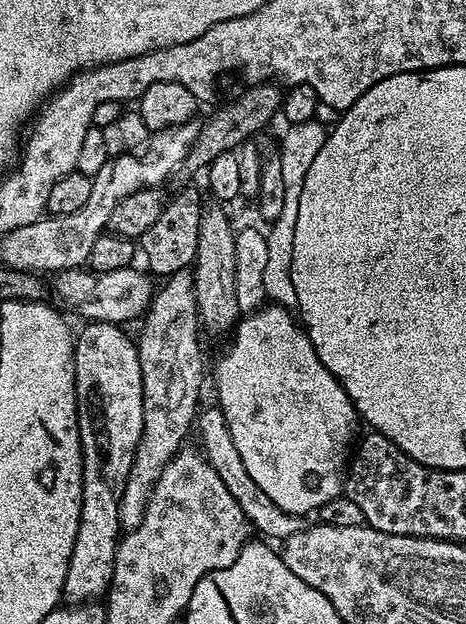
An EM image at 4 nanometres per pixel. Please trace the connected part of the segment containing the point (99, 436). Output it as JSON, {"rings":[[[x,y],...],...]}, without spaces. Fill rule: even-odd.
{"rings":[[[88,322],[83,325],[81,332],[77,331],[72,345],[72,378],[76,385],[76,417],[78,418],[78,430],[80,431],[80,445],[82,446],[82,514],[78,524],[78,538],[74,540],[74,554],[70,554],[70,566],[66,570],[66,582],[62,593],[63,599],[69,605],[86,604],[96,602],[107,593],[109,584],[112,583],[114,574],[114,558],[116,546],[122,539],[122,529],[118,518],[118,506],[122,498],[122,490],[126,490],[126,478],[130,478],[130,466],[134,466],[134,454],[138,450],[138,442],[142,438],[142,410],[144,399],[142,398],[142,366],[138,358],[136,340],[124,333],[125,329],[119,324],[101,324]]]}

